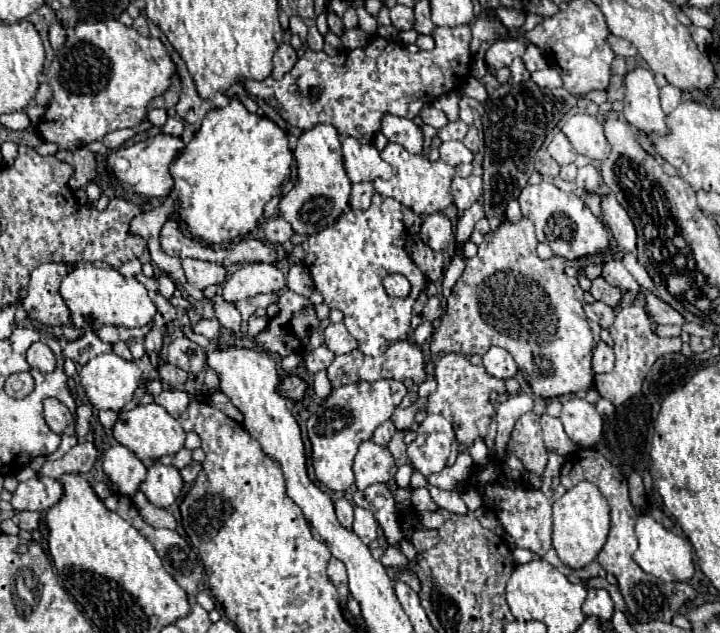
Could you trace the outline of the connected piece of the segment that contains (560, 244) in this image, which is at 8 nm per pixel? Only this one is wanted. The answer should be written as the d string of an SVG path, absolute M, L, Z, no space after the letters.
M542 181L540 185L526 185L518 201L522 215L534 223L538 241L548 243L554 255L560 255L564 259L578 259L608 249L608 231L592 215L592 211L584 205L584 201L574 193L564 193L554 183Z

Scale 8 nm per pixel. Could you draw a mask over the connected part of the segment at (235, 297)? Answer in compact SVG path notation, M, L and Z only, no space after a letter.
M240 263L240 267L224 281L222 297L236 303L258 293L272 293L286 287L284 273L270 263Z

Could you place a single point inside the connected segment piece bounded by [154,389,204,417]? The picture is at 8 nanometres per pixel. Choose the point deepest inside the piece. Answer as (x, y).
(174, 401)

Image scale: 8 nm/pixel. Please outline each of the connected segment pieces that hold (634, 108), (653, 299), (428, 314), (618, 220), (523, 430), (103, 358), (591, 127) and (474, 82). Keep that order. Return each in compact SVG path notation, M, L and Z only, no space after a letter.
M634 69L626 75L624 117L644 135L668 135L666 113L660 107L660 89L648 69Z
M646 291L646 303L648 303L646 307L648 307L648 313L650 313L654 323L658 323L658 325L678 325L678 327L682 327L686 323L684 317L678 311L668 307L668 303L658 299L654 293Z
M430 297L428 303L424 305L424 311L422 311L422 317L428 319L428 321L436 321L440 319L444 313L444 305L440 301L440 297Z
M610 193L610 195L602 197L602 209L604 209L604 219L606 219L616 243L636 255L636 229L634 229L632 219L624 211L624 207Z
M534 413L522 415L510 435L510 449L530 473L542 477L548 463L548 451L544 447L542 427L538 421L540 419Z
M104 353L94 359L90 359L82 371L80 371L80 385L84 387L88 401L92 403L94 409L110 409L110 411L120 411L126 403L132 401L138 385L142 381L142 371L134 361L126 361L114 353Z
M576 113L566 119L566 123L562 125L562 133L568 137L568 141L580 155L586 155L594 161L604 161L608 157L610 147L596 117Z
M470 77L470 79L468 79L468 83L464 85L462 93L464 93L466 97L472 97L472 99L480 101L480 103L484 103L484 101L486 101L488 98L488 94L486 89L484 89L484 85L482 85L478 79L474 79L474 77Z

